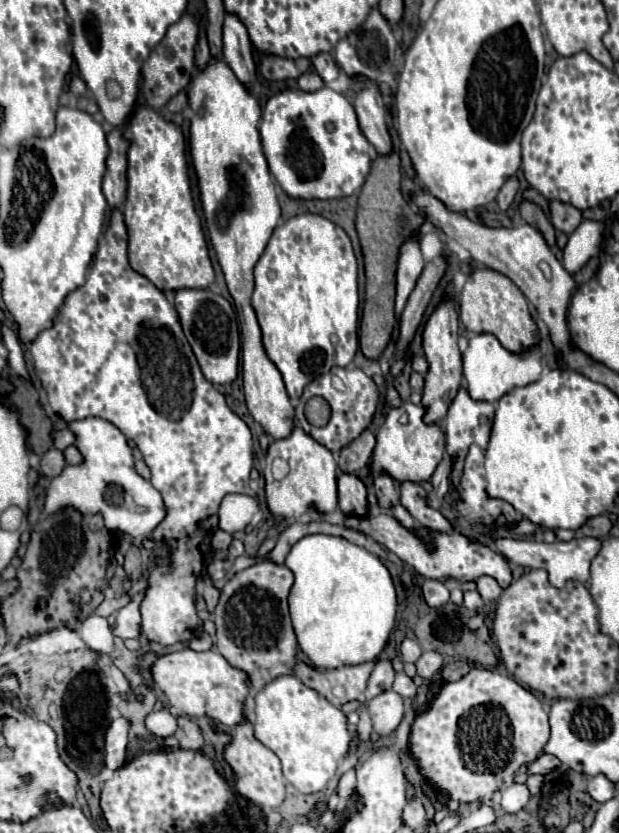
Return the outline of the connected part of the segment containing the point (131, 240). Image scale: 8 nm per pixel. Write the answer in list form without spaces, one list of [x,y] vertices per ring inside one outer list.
[[[141,105],[129,119],[123,137],[129,141],[129,187],[123,209],[129,264],[161,291],[209,287],[215,281],[215,271],[191,195],[183,131],[155,109]]]

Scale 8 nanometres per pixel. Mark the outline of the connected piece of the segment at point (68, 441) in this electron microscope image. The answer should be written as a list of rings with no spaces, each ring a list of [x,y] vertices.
[[[59,429],[59,431],[53,433],[53,447],[55,449],[63,451],[65,447],[69,447],[73,443],[75,443],[75,437],[73,437],[73,433],[69,429]]]

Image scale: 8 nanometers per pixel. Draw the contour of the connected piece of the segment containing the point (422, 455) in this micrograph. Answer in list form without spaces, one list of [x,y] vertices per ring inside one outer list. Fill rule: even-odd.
[[[405,401],[399,409],[389,409],[385,413],[385,419],[381,427],[377,429],[377,443],[371,455],[371,473],[385,473],[391,479],[403,483],[403,481],[413,481],[413,483],[423,483],[429,481],[433,471],[437,469],[443,453],[445,453],[445,435],[439,425],[425,425],[423,423],[423,413],[425,409],[421,405],[413,405]],[[407,413],[407,423],[399,423],[399,415]]]

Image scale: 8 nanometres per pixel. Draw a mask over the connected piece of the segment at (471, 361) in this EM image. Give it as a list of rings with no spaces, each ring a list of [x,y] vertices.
[[[479,333],[469,339],[467,349],[463,351],[463,377],[467,393],[475,401],[497,403],[503,395],[511,393],[515,387],[523,387],[537,381],[541,373],[543,373],[543,359],[539,345],[533,345],[521,353],[511,353],[499,343],[497,337],[489,333]]]

